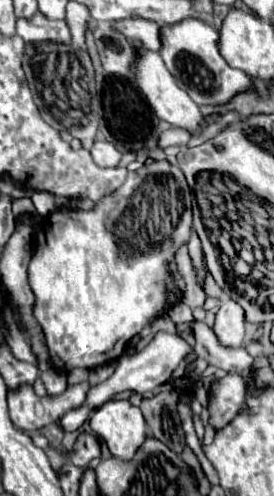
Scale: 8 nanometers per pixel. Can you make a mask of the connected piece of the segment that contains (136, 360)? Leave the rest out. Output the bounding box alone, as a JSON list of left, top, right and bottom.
[60,331,194,433]

